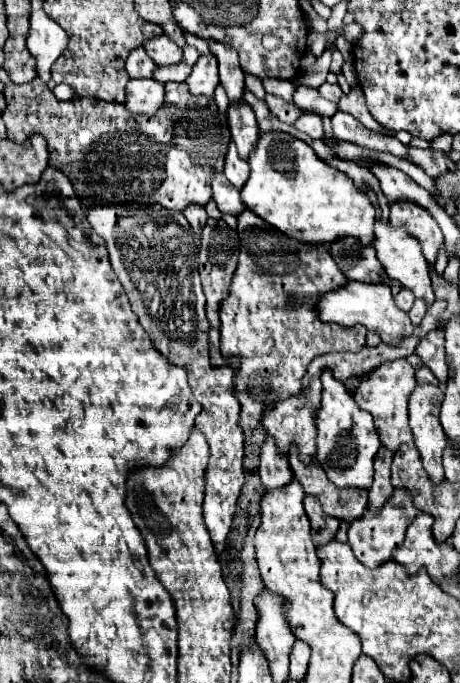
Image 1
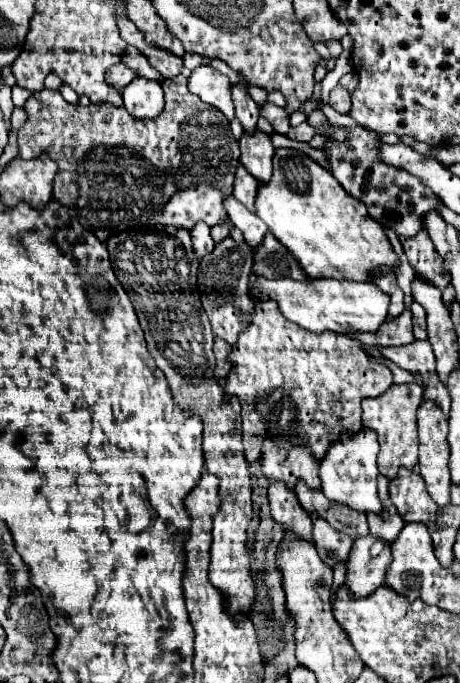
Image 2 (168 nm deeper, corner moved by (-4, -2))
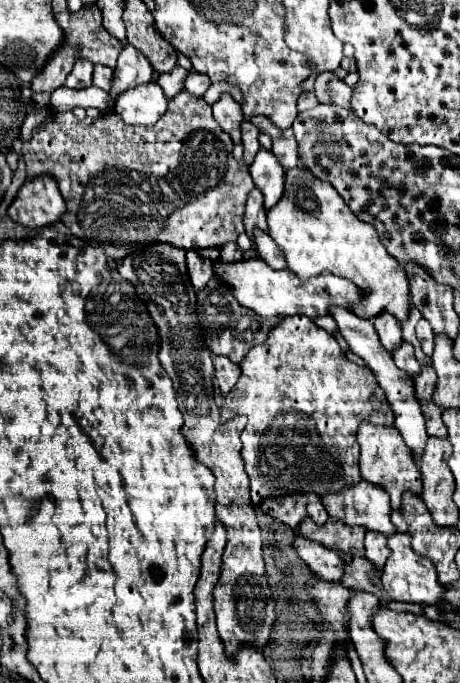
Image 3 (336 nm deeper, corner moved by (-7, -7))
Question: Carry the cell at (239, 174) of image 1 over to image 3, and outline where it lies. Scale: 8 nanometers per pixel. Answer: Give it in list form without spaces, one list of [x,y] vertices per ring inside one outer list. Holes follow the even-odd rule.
[[[254,188],[248,194],[246,200],[246,210],[244,210],[244,226],[246,226],[246,234],[250,236],[254,228],[262,228],[266,230],[266,208],[264,208],[264,198],[262,192],[258,188]]]

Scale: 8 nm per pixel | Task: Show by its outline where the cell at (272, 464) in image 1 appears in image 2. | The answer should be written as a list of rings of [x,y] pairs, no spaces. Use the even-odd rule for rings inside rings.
[[[281,483],[269,485],[269,503],[271,503],[271,517],[291,529],[291,533],[299,533],[299,537],[307,537],[311,541],[311,517],[299,505],[293,491],[289,491]]]

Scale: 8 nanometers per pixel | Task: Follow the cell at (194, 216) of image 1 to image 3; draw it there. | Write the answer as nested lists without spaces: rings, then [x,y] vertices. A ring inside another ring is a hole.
[[[190,248],[186,252],[186,266],[188,266],[190,282],[194,284],[196,290],[204,288],[208,284],[208,280],[212,278],[212,272],[214,272],[212,266],[214,266],[214,262],[210,258],[204,258],[198,248]]]

